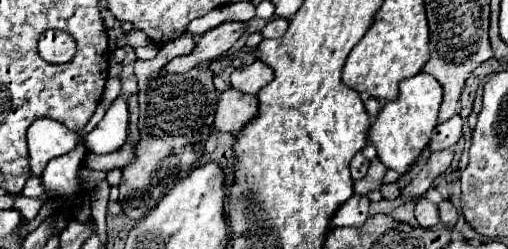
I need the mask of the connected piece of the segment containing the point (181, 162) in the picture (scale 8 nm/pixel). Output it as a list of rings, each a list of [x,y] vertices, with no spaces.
[[[184,33],[164,45],[154,59],[138,59],[134,63],[140,99],[140,141],[134,147],[136,157],[122,169],[118,199],[130,219],[146,217],[146,213],[156,207],[160,197],[198,165],[204,153],[204,143],[212,131],[212,119],[220,99],[220,93],[214,87],[214,73],[194,67],[186,75],[158,75],[174,57],[188,55],[194,47],[194,39]]]

